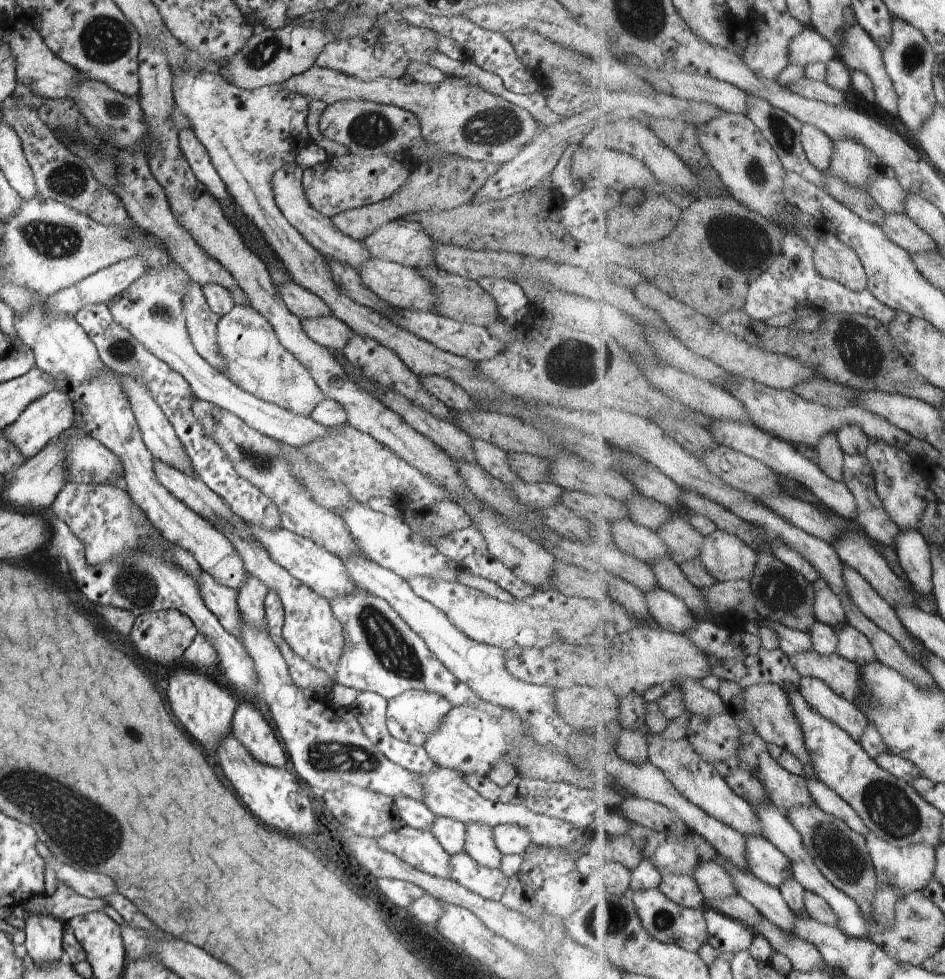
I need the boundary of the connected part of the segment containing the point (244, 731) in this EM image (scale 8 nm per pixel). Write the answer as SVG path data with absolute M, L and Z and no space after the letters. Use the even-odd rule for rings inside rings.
M241 698L232 718L231 732L258 762L270 766L289 766L272 728L250 699Z

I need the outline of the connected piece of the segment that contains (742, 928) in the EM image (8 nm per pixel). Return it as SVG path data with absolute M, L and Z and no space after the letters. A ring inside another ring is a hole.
M711 907L707 911L707 919L710 943L721 951L737 954L751 950L754 946L758 933L755 928L748 926L745 922Z

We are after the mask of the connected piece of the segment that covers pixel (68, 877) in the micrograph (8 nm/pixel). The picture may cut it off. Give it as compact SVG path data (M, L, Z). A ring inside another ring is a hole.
M59 864L56 878L86 898L106 898L118 893L118 886L110 876L93 870L76 870L72 866Z

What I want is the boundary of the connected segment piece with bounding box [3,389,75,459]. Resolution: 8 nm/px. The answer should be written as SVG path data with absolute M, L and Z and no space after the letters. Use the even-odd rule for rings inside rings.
M54 389L50 394L42 396L40 400L31 402L30 406L3 431L4 438L12 442L20 454L26 459L36 456L48 442L58 439L62 432L66 432L75 422L75 408L72 393L62 389Z

